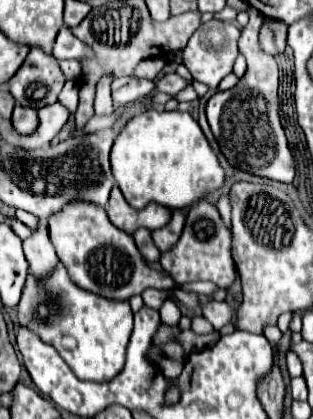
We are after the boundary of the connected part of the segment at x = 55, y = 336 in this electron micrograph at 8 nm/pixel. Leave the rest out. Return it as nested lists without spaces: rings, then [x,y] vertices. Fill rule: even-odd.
[[[62,263],[58,265],[58,271],[50,275],[50,283],[46,283],[46,287],[34,287],[28,275],[22,299],[18,303],[20,325],[32,329],[42,341],[56,347],[62,359],[82,381],[96,383],[106,383],[122,371],[128,339],[132,335],[133,315],[128,303],[114,303],[112,299],[102,299],[100,295],[90,295],[88,291],[74,287]],[[40,303],[50,303],[48,319],[30,321],[32,315],[38,313]]]

